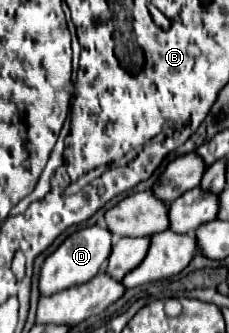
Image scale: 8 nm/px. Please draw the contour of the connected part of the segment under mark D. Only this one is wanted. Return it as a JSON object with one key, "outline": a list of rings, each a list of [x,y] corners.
{"outline":[[[90,226],[90,228],[82,228],[82,230],[74,232],[60,244],[60,248],[54,254],[50,254],[46,258],[42,272],[40,272],[40,294],[50,296],[50,294],[56,294],[70,286],[88,282],[102,270],[110,252],[112,252],[112,232],[108,228]]]}

